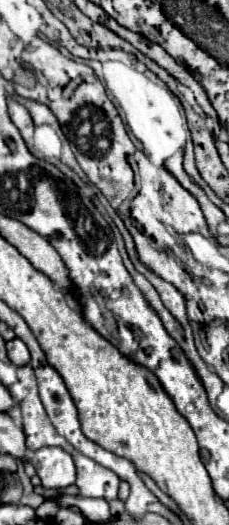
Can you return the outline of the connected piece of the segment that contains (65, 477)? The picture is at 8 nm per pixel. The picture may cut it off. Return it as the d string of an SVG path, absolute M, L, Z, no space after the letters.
M42 447L34 451L34 467L42 487L62 489L76 483L74 459L60 447Z

